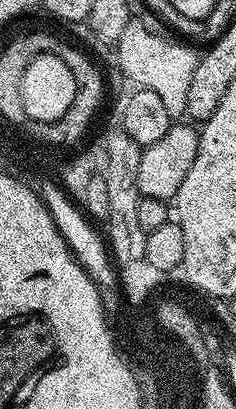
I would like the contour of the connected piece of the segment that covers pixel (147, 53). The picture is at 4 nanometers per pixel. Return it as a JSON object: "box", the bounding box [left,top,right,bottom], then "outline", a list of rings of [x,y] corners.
{"box":[116,21,200,117],"outline":[[[132,21],[128,29],[124,29],[124,37],[116,45],[118,51],[118,67],[138,87],[152,89],[152,93],[160,93],[168,113],[172,117],[186,115],[188,105],[188,85],[192,85],[192,73],[196,73],[200,55],[196,50],[185,47],[182,43],[173,43],[162,35],[150,31],[146,35],[146,27],[138,21]]]}

